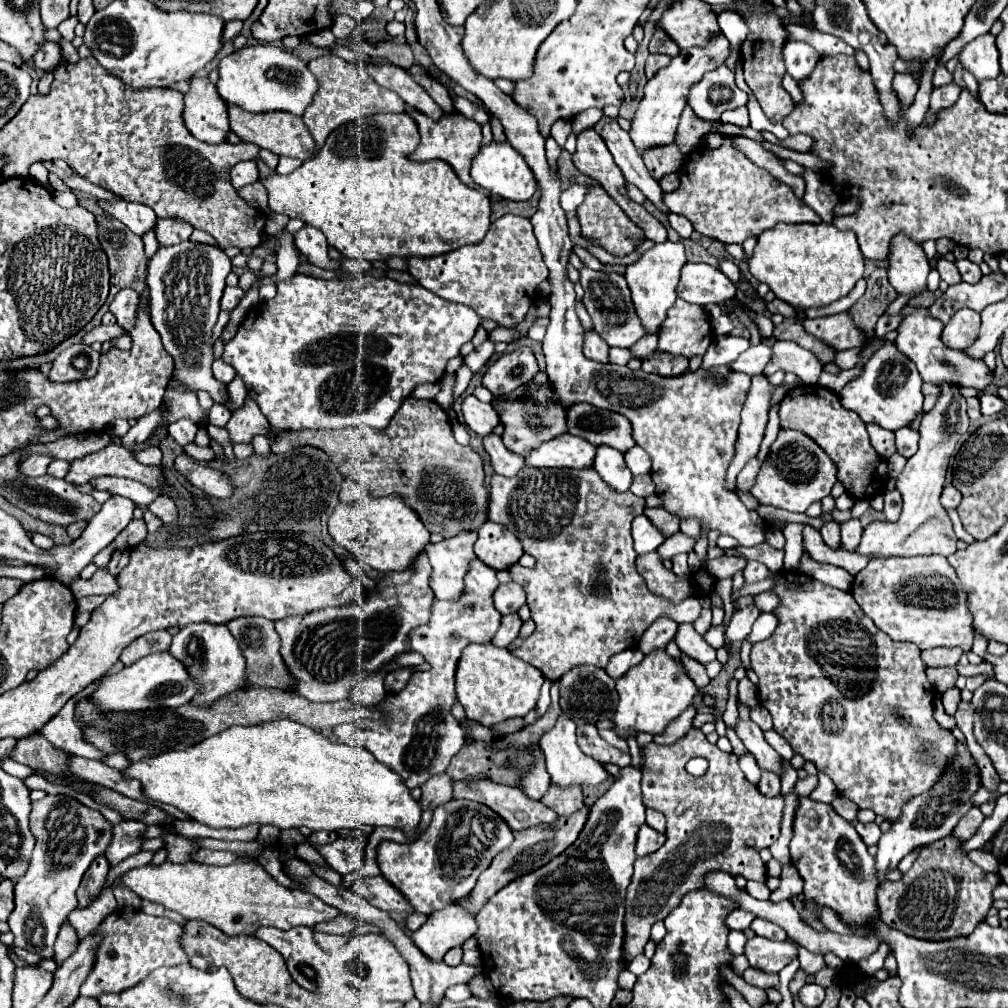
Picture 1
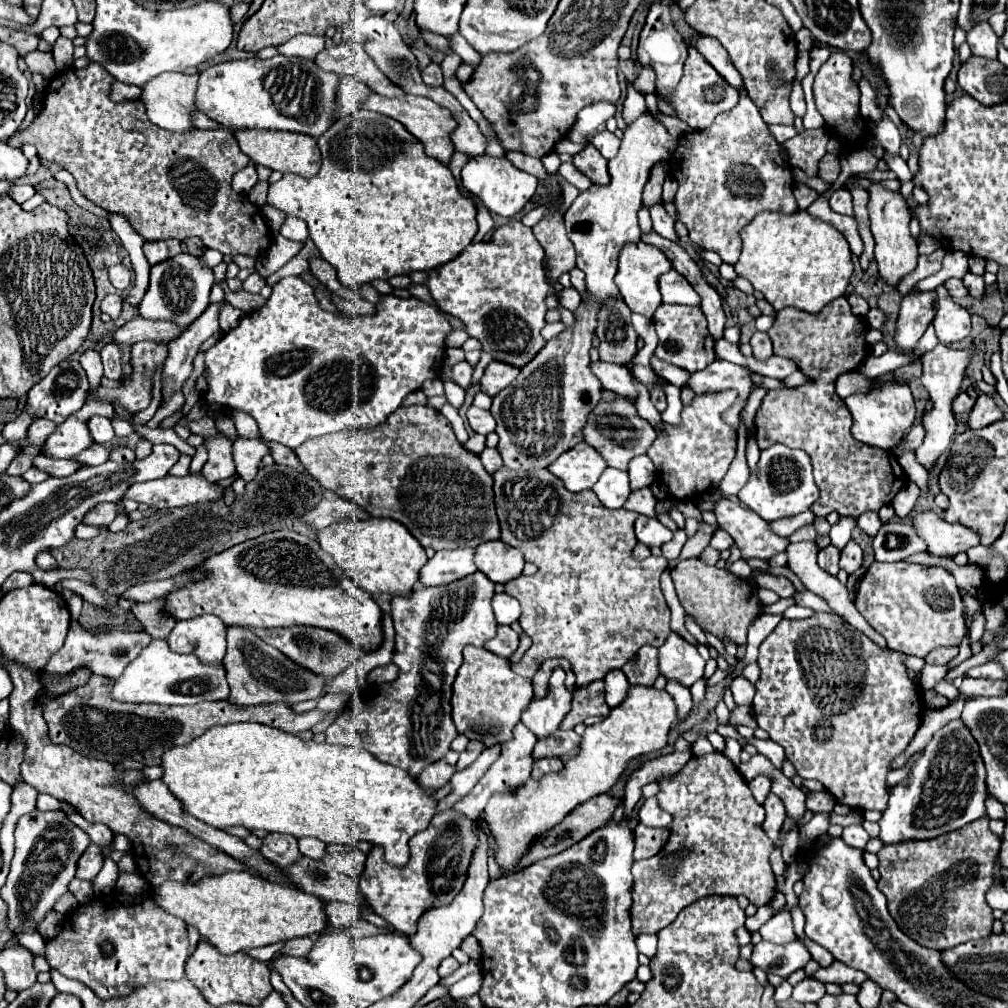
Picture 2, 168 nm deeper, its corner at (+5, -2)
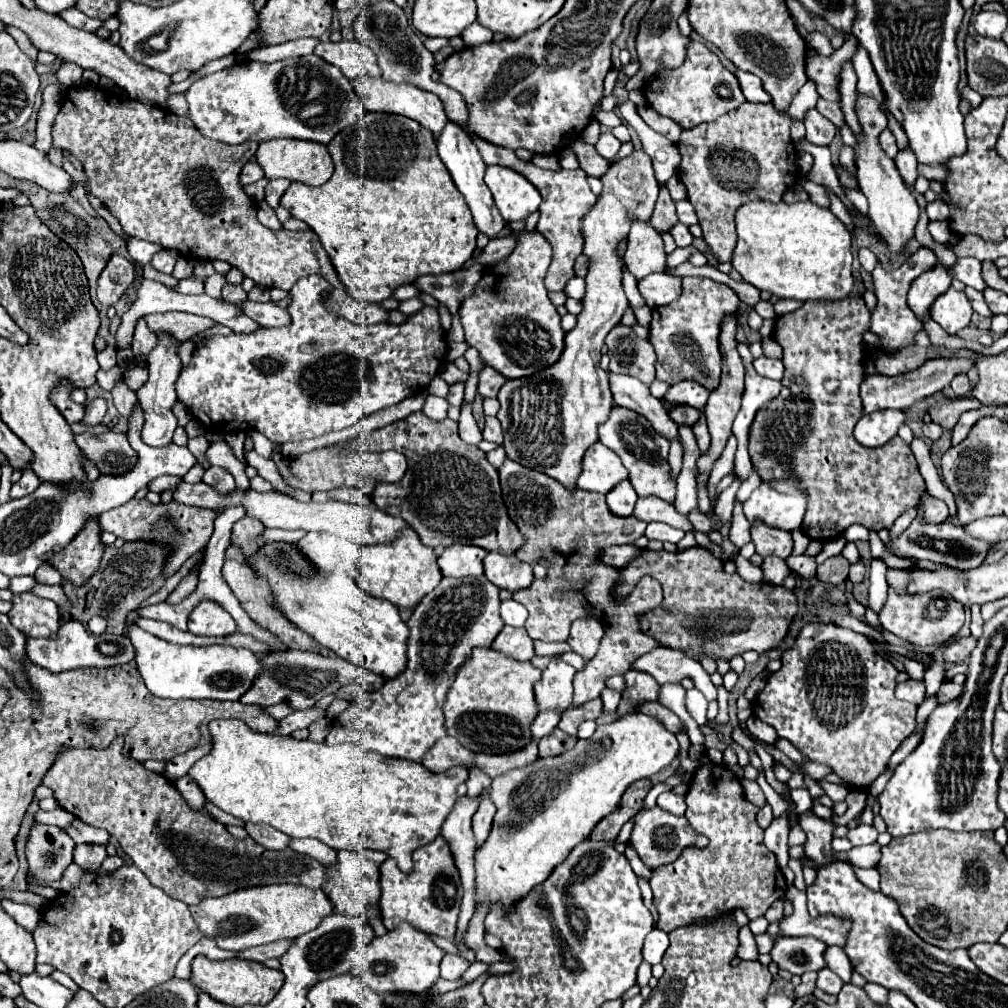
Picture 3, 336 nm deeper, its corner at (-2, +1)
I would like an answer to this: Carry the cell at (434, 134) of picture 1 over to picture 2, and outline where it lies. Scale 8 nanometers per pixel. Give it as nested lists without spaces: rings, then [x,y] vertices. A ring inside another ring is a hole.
[[[373,94],[365,100],[363,108],[367,110],[373,110],[373,112],[379,112],[379,114],[385,114],[385,116],[391,116],[395,120],[399,120],[425,148],[425,154],[439,160],[441,164],[449,166],[451,162],[451,156],[455,152],[455,146],[451,142],[451,132],[455,130],[457,122],[455,118],[451,116],[451,112],[439,104],[435,104],[433,100],[427,100],[427,98],[421,98],[421,96],[405,96],[405,98],[385,98],[385,96],[379,96],[379,94]]]

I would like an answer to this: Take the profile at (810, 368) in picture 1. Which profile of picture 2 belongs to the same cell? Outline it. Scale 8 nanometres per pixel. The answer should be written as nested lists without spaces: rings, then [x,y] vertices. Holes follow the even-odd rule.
[[[771,356],[763,362],[757,362],[755,358],[745,358],[745,366],[749,366],[757,374],[763,374],[763,376],[769,376],[769,378],[779,378],[779,380],[783,380],[789,374],[793,374],[795,370],[799,370],[795,360],[783,358],[783,356]]]

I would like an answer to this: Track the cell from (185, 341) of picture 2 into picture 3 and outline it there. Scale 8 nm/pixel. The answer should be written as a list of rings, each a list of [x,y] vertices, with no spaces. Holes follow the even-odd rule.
[[[246,299],[240,305],[242,305],[242,311],[250,319],[262,323],[262,327],[264,325],[266,327],[286,327],[286,325],[290,325],[288,309],[282,309],[276,303],[272,303],[272,301],[268,301],[268,303],[252,303],[252,301]]]

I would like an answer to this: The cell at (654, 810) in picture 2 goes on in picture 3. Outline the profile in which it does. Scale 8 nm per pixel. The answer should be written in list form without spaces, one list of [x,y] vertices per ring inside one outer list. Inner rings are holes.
[[[662,793],[658,797],[658,807],[670,811],[672,815],[684,815],[686,813],[684,795],[676,795],[676,793]]]

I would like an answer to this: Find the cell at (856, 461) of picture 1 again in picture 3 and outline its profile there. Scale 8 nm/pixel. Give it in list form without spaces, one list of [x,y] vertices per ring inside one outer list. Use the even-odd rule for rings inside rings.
[[[850,295],[834,303],[810,301],[794,313],[776,317],[772,339],[784,349],[782,361],[786,367],[786,375],[782,377],[782,389],[778,397],[758,409],[748,433],[748,453],[764,483],[770,479],[790,479],[792,473],[798,475],[802,491],[806,491],[808,497],[802,531],[810,539],[822,543],[840,537],[854,523],[864,525],[872,531],[890,529],[894,521],[906,509],[916,507],[920,497],[926,493],[926,483],[918,471],[914,453],[910,451],[910,445],[904,443],[898,435],[890,439],[890,443],[876,449],[862,447],[852,435],[852,429],[863,416],[859,391],[864,379],[862,363],[866,359],[866,349],[862,333],[868,331],[868,321],[870,309],[858,295]],[[832,377],[840,381],[840,389],[828,393],[824,389],[824,381]]]

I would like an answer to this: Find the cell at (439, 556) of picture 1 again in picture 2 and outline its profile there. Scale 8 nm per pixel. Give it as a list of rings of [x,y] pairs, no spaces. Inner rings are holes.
[[[459,548],[459,550],[439,550],[419,572],[421,586],[443,586],[451,584],[459,578],[473,574],[477,566],[473,564],[473,550]]]

